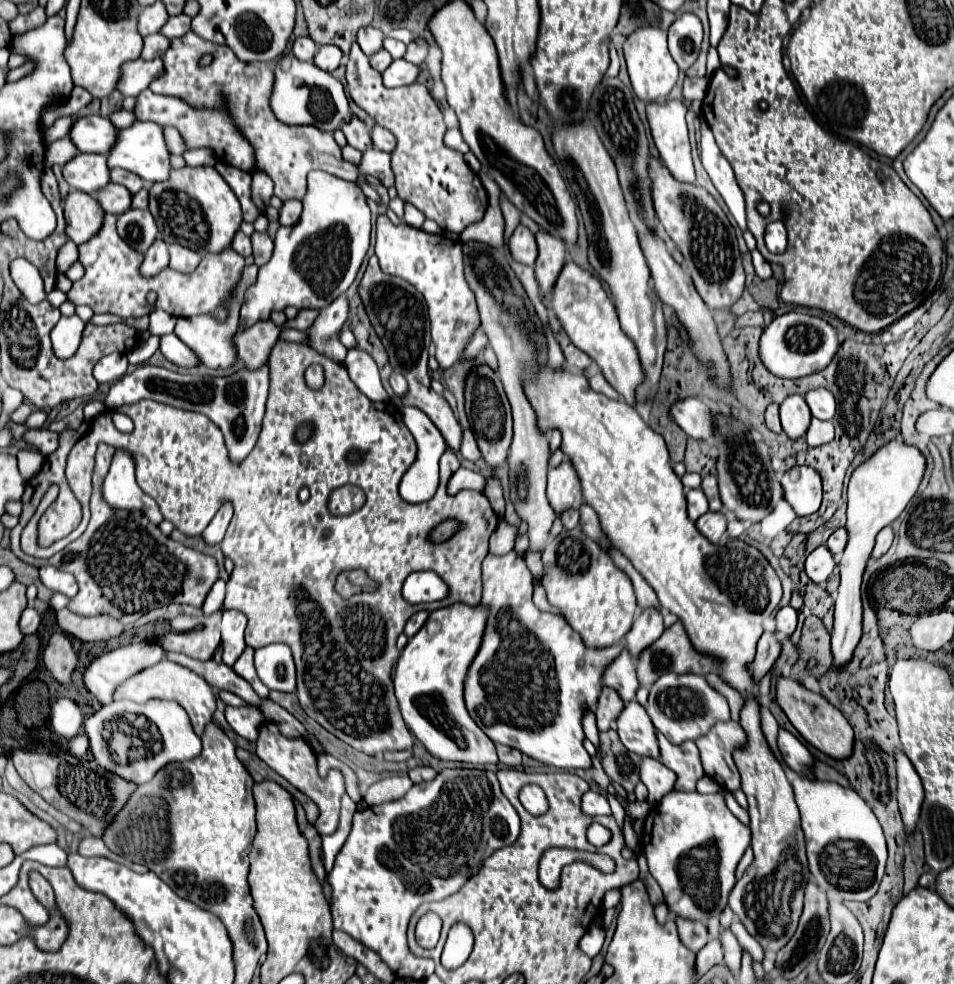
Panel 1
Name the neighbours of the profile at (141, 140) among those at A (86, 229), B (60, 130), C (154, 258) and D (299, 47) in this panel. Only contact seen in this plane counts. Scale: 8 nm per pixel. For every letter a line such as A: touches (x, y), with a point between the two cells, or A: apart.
A: apart
B: apart
C: apart
D: apart

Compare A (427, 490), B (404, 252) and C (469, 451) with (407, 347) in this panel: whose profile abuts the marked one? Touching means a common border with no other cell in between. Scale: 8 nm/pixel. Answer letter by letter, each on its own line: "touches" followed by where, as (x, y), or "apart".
A: touches (430, 419)
B: touches (415, 288)
C: touches (461, 441)

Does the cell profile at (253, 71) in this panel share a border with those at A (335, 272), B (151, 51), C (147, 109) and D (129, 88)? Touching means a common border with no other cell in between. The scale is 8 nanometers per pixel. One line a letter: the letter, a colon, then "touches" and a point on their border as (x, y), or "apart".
A: touches (319, 170)
B: touches (166, 47)
C: touches (212, 108)
D: touches (160, 74)

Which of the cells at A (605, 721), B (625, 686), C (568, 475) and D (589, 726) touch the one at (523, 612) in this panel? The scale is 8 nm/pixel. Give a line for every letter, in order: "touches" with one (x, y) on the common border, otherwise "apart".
A: touches (598, 698)
B: touches (609, 665)
C: apart
D: touches (582, 722)

